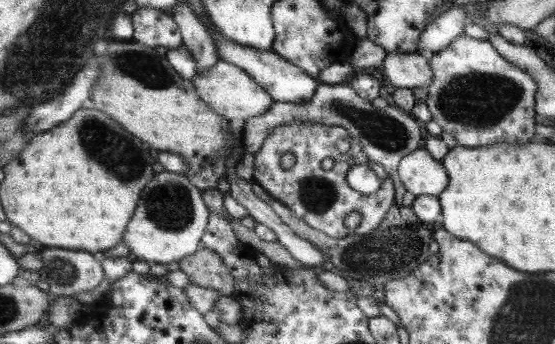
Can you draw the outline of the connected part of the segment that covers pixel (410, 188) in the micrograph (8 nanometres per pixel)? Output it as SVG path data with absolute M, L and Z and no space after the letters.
M424 148L417 149L401 159L398 173L403 188L416 197L438 197L446 192L450 184L446 167Z

